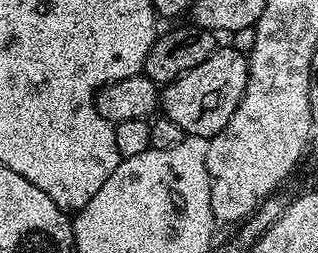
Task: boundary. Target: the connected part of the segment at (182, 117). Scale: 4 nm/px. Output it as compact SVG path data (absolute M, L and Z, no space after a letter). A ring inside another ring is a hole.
M233 45L219 46L212 57L204 61L204 65L188 69L188 73L161 88L161 114L176 121L176 125L180 125L180 129L184 129L187 135L211 140L221 133L224 125L228 125L232 113L240 105L249 76L250 64L247 56L242 55Z

